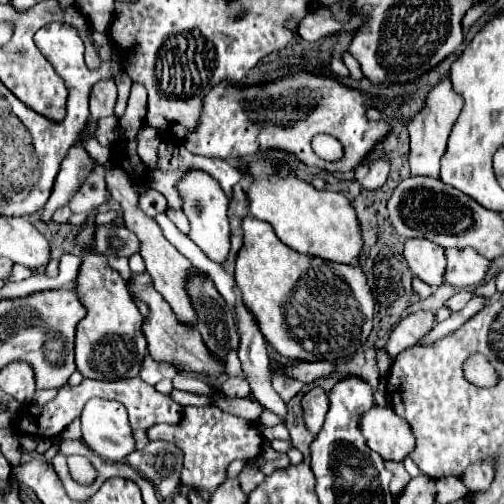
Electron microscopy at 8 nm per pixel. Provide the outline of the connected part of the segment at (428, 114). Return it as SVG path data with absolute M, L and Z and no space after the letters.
M445 78L441 84L437 84L427 98L425 108L413 118L413 120L405 121L401 115L394 111L394 118L399 122L403 122L409 128L409 136L411 136L411 152L409 152L409 166L411 166L411 174L413 176L425 176L425 178L439 178L439 160L445 154L445 146L447 146L447 138L451 134L453 122L457 120L461 110L461 98L453 92L451 80Z

